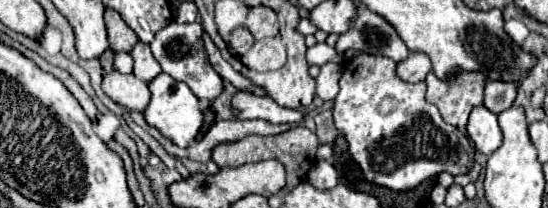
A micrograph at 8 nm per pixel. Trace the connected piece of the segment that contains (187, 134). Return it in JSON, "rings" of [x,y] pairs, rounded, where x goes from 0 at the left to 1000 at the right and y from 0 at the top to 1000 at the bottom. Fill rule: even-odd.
{"rings":[[[292,351],[285,380],[277,380],[270,399],[270,418],[274,418],[274,447],[277,447],[277,486],[263,534],[270,601],[285,611],[318,697],[343,707],[358,668],[358,649],[365,639],[365,611],[372,591],[372,553],[365,534],[361,466],[347,438],[347,418],[339,399],[328,399],[303,351]]]}

